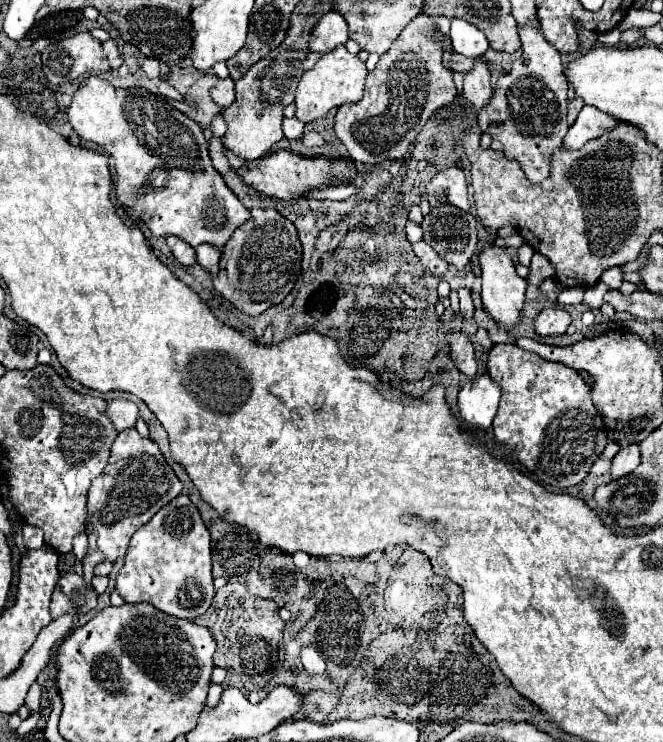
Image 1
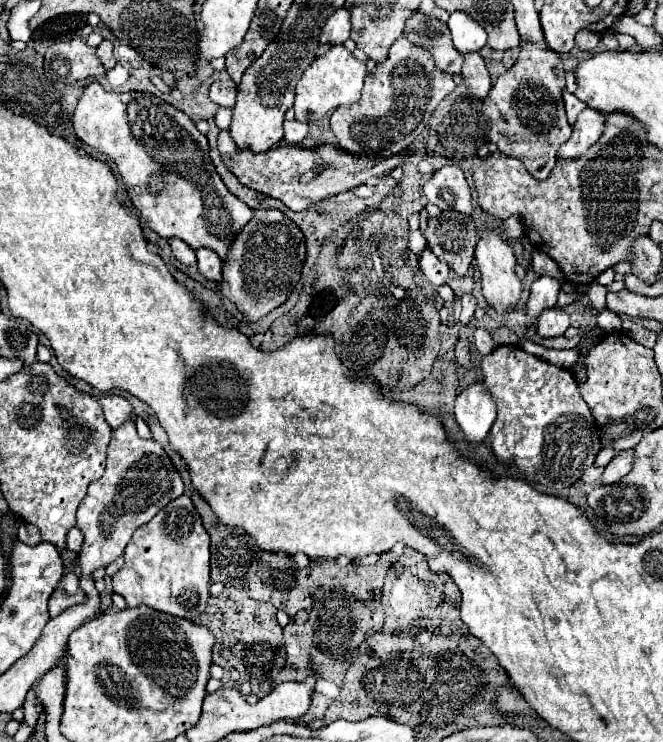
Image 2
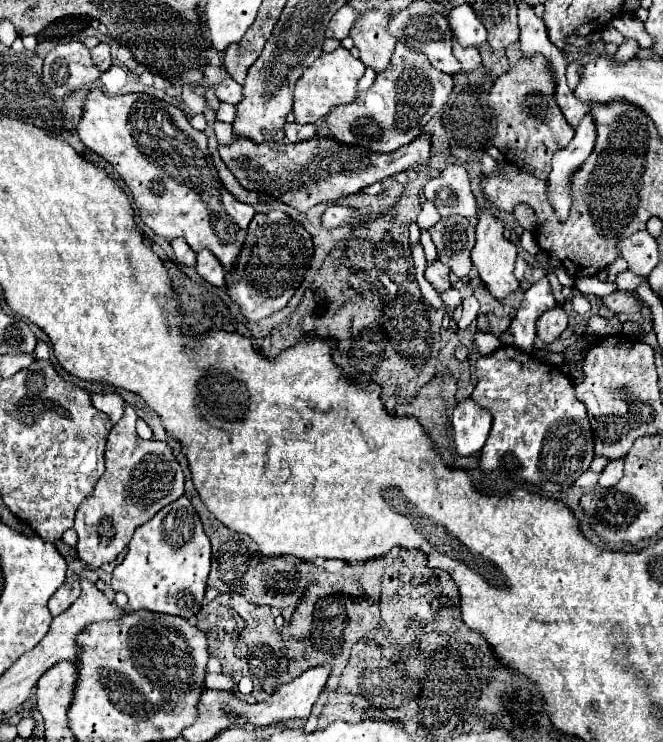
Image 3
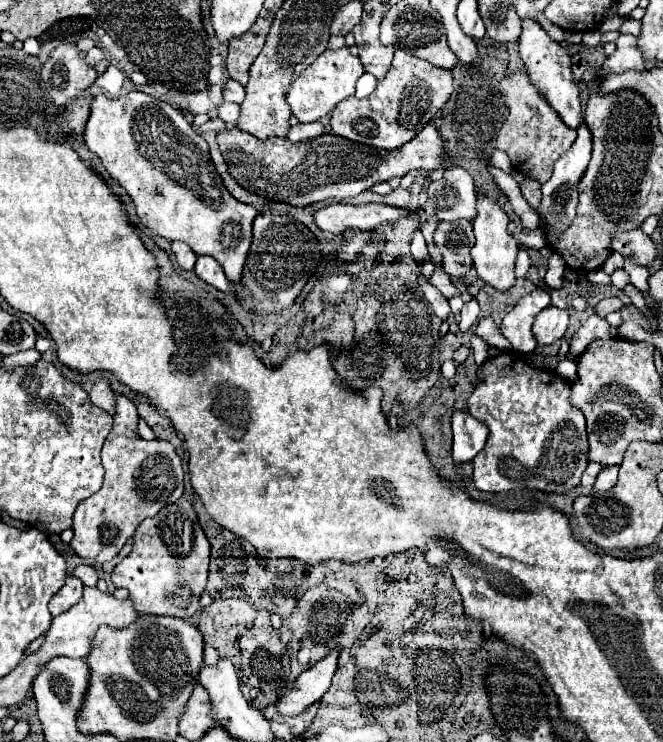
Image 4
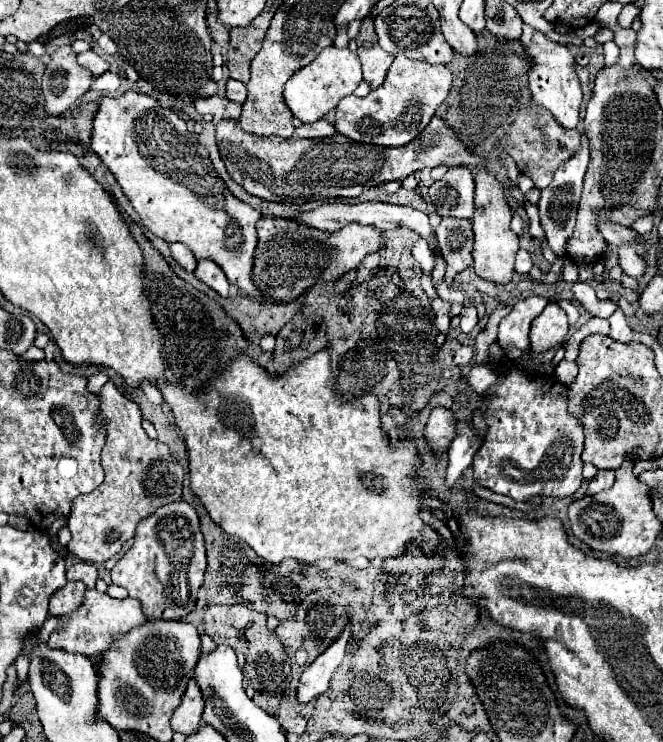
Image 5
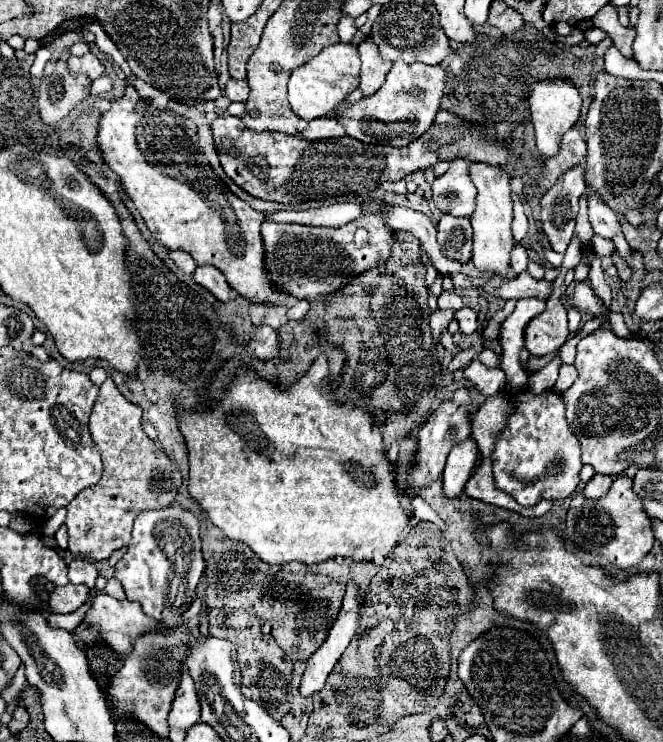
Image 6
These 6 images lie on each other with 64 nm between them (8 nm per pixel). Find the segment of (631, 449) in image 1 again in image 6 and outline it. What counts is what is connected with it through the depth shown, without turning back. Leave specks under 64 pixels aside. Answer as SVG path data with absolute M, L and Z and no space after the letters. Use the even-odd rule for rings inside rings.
M594 474L594 478L584 486L582 494L584 494L584 498L600 498L610 490L610 486L612 486L612 476Z

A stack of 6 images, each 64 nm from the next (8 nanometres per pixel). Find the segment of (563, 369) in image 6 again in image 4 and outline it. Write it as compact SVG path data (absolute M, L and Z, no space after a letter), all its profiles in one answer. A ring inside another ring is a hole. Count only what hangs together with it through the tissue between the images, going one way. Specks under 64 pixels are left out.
M564 358L564 360L560 360L560 364L558 364L558 368L556 368L556 374L558 374L560 378L568 380L568 382L574 382L574 380L576 380L576 364L574 364L572 360Z

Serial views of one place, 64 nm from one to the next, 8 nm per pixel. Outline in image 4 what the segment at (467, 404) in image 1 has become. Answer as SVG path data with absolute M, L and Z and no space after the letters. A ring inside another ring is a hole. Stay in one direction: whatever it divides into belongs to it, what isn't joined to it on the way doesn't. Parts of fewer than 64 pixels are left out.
M454 412L452 416L452 458L454 464L460 466L464 462L470 462L486 444L488 428L484 422L472 418L468 412Z

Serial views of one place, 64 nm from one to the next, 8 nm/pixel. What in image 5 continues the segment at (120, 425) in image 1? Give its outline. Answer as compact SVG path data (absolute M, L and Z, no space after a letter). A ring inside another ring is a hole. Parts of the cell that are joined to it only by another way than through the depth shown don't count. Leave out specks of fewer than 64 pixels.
M96 372L96 374L90 376L90 380L88 380L88 388L90 388L94 394L98 394L100 388L102 388L108 380L110 380L110 378L108 378L106 372Z

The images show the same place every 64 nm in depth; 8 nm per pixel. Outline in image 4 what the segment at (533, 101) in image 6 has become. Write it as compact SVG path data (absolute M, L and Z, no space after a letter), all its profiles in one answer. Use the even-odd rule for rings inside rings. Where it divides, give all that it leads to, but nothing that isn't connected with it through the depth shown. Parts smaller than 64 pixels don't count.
M522 20L520 36L520 56L526 64L532 86L544 96L544 100L554 108L554 112L566 122L566 126L578 126L582 122L582 104L580 104L580 86L572 74L572 60L564 46L554 42L536 20Z

